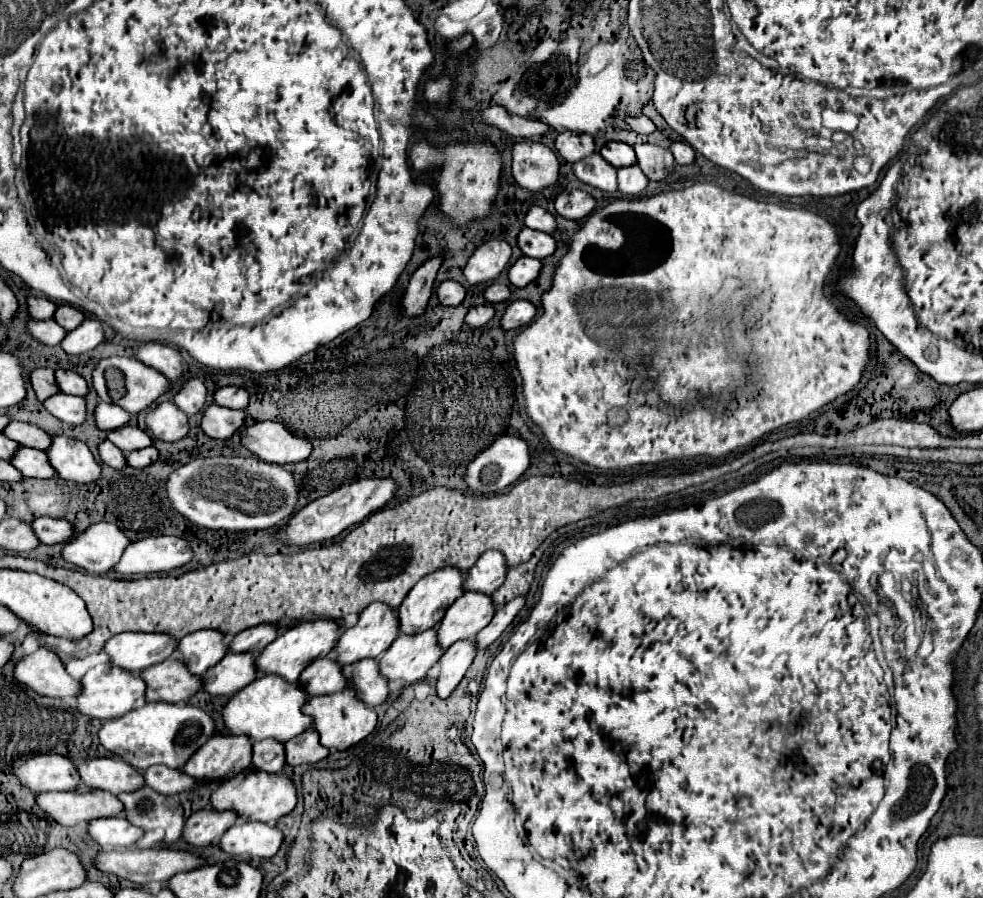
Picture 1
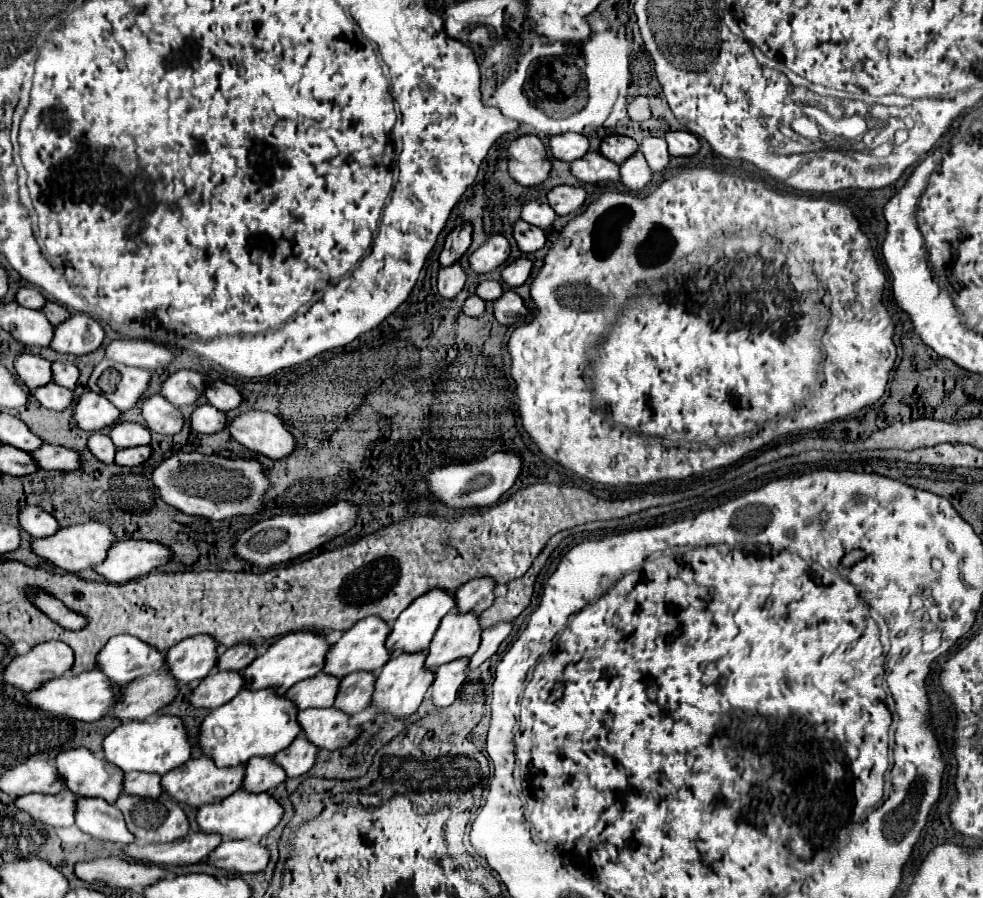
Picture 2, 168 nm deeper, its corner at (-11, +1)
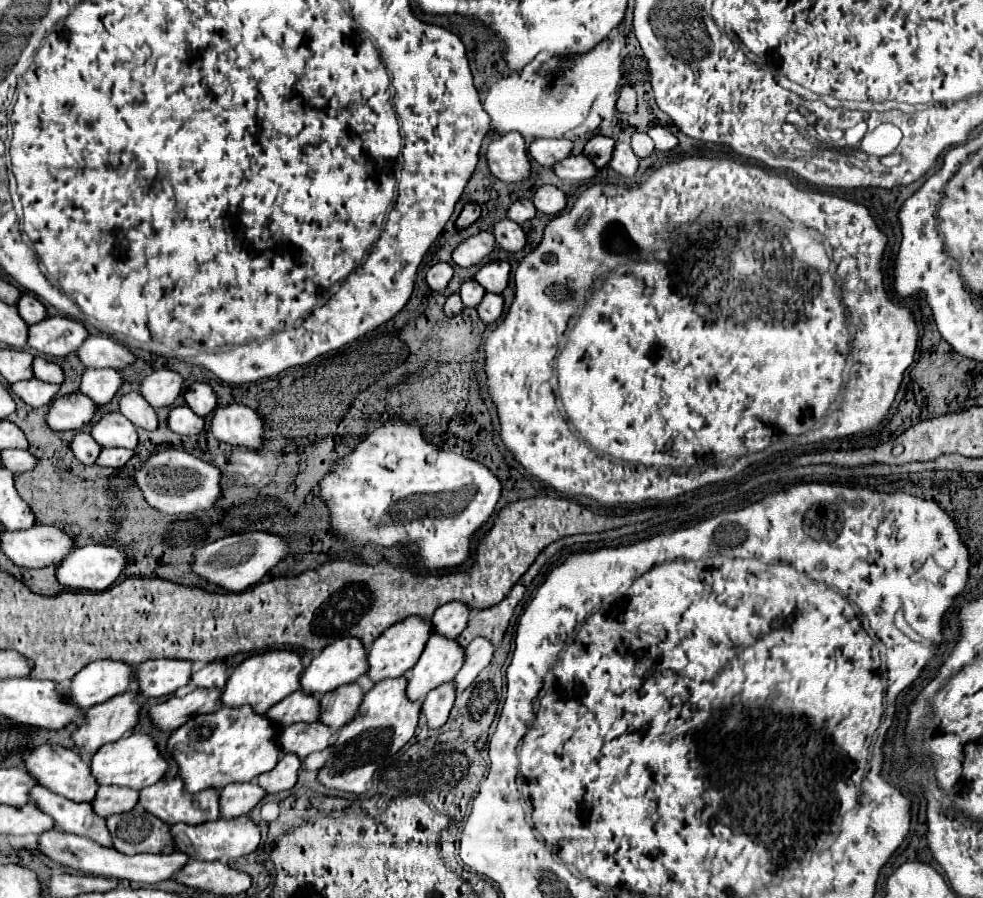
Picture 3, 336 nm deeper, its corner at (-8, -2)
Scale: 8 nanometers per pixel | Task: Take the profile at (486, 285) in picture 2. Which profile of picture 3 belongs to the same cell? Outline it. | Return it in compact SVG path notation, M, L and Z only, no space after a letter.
M465 281L459 289L459 295L463 299L463 305L465 307L477 307L477 303L481 303L483 295L485 295L485 289L477 283L477 281Z

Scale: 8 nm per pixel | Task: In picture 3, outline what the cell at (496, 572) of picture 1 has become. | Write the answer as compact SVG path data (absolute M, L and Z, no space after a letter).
M445 603L435 611L431 623L437 633L455 639L467 627L469 615L471 615L471 607L467 603Z

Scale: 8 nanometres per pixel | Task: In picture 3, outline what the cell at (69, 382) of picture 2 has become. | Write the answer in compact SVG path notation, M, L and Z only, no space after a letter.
M35 357L35 361L33 361L33 373L35 373L37 379L41 379L45 383L59 383L61 385L65 381L63 369L57 363L47 361L43 357Z

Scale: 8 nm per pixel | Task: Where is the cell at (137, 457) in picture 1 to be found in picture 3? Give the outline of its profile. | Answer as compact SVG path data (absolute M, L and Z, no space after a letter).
M103 449L101 455L99 455L99 459L97 459L97 465L119 469L119 467L123 467L131 457L133 457L133 451L129 451L129 449Z

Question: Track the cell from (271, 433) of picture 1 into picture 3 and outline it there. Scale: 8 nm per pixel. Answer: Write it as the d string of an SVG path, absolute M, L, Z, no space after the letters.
M247 405L217 407L213 413L211 431L219 441L225 441L229 445L253 449L265 445L263 421Z

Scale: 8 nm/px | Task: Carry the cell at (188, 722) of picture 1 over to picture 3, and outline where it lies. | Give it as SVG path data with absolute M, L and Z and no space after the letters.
M133 733L115 743L107 743L91 759L91 771L99 785L125 785L137 791L157 783L167 773L167 769L167 759L161 755L155 739L147 733Z

